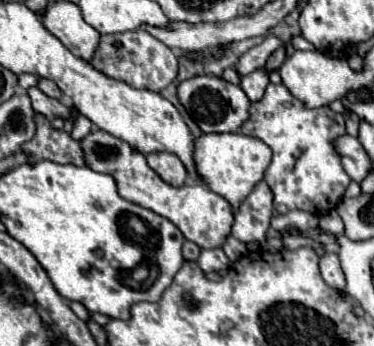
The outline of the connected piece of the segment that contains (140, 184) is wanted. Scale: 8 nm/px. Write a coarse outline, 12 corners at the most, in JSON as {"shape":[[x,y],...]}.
{"shape":[[99,128],[81,140],[91,170],[125,200],[171,220],[201,248],[225,242],[227,200],[169,186],[141,152]]}

